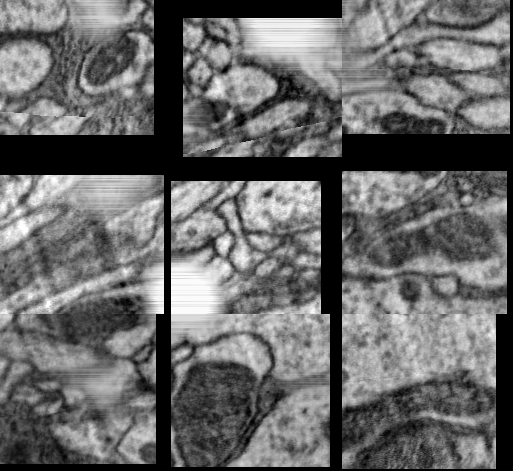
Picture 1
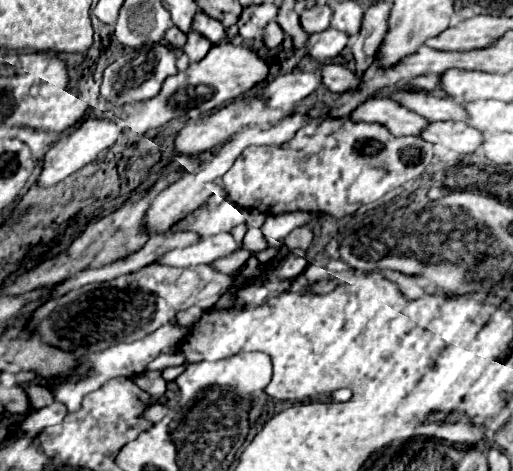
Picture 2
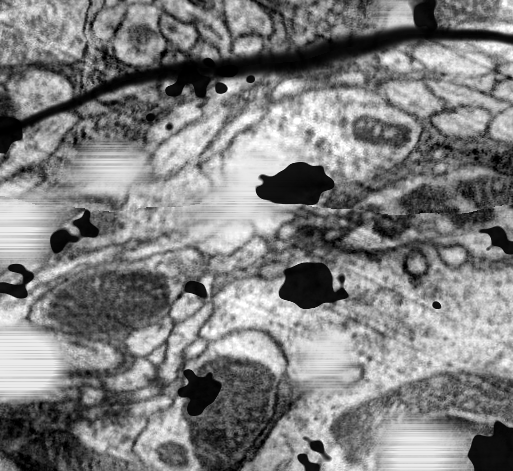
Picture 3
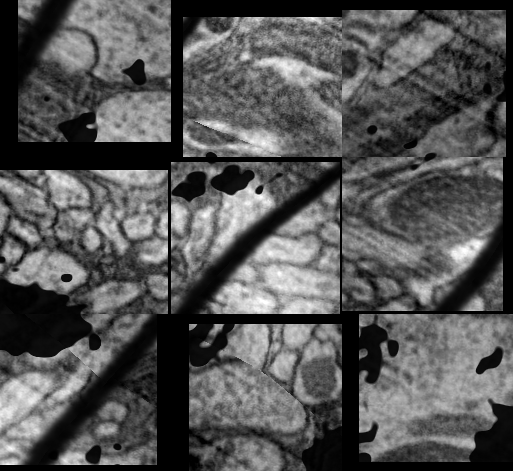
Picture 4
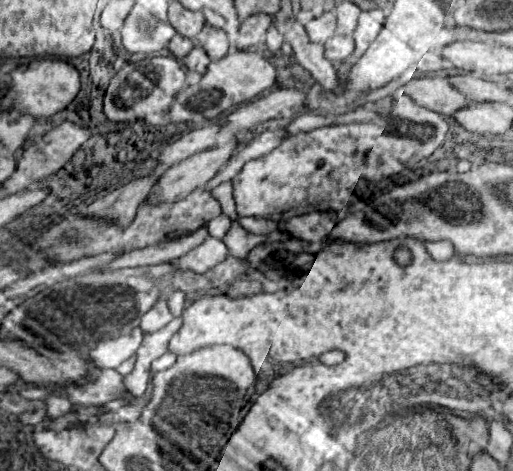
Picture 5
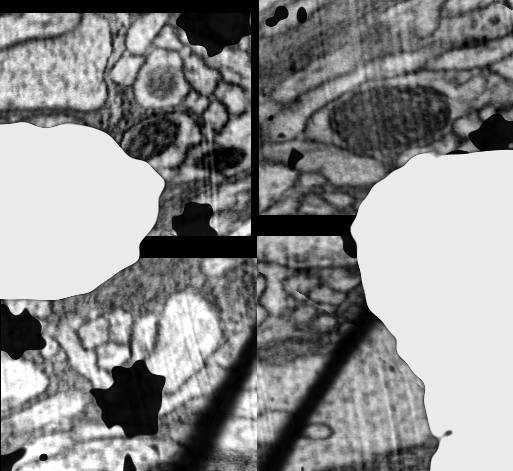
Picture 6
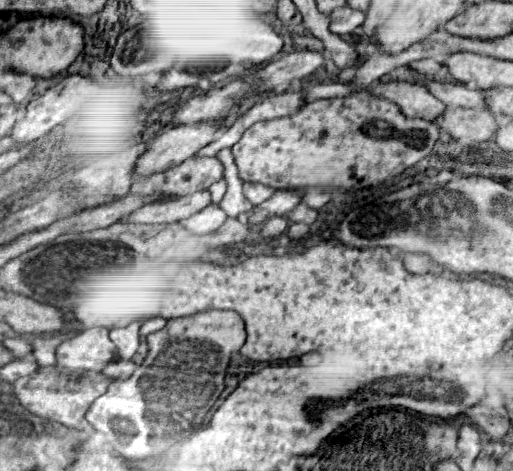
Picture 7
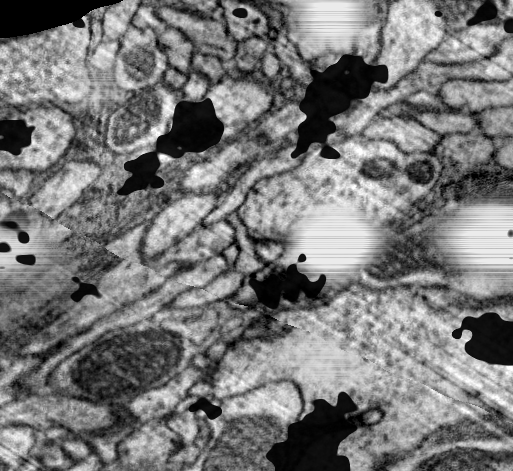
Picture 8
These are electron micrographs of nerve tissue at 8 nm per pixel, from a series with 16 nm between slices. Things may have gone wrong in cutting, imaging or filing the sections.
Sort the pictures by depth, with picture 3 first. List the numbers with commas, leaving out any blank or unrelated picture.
3, 5, 1, 6, 7, 8, 4, 2

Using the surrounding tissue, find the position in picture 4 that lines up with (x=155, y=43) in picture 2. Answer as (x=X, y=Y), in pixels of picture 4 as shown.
(x=335, y=403)

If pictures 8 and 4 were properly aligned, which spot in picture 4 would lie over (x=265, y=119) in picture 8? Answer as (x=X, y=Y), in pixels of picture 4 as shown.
(x=82, y=292)

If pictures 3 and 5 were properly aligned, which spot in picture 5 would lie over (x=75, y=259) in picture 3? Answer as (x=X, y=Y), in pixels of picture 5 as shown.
(x=47, y=272)

